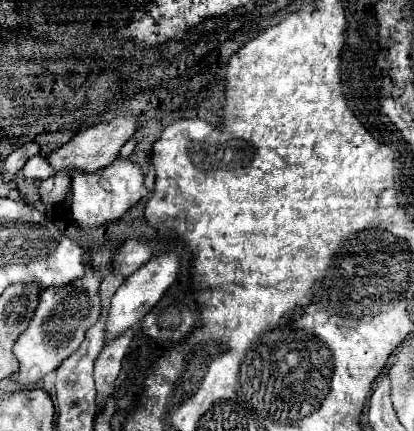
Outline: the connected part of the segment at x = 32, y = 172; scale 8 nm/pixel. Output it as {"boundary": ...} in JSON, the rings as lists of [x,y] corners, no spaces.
{"boundary":[[[33,156],[33,158],[29,158],[29,162],[25,164],[25,168],[23,168],[23,174],[25,174],[25,178],[31,178],[31,180],[39,180],[39,174],[41,172],[53,172],[53,168],[47,164],[47,160],[45,160],[45,156]]]}

